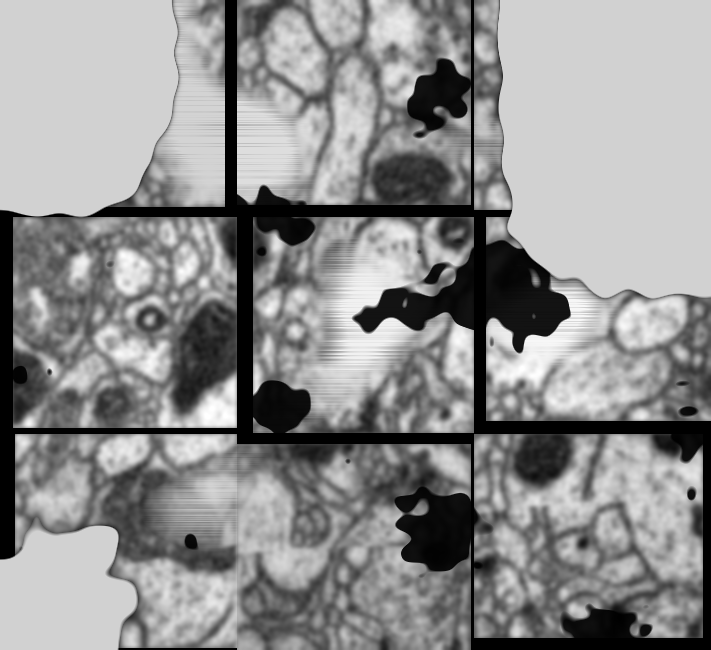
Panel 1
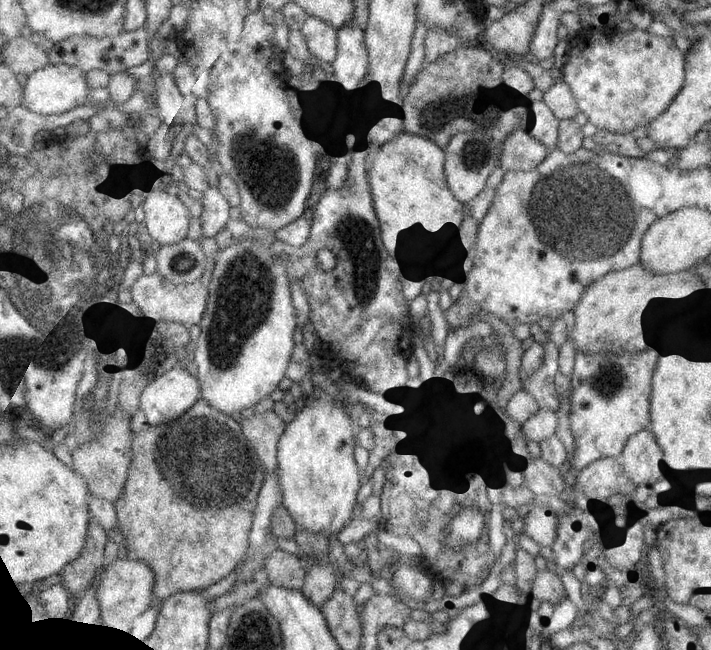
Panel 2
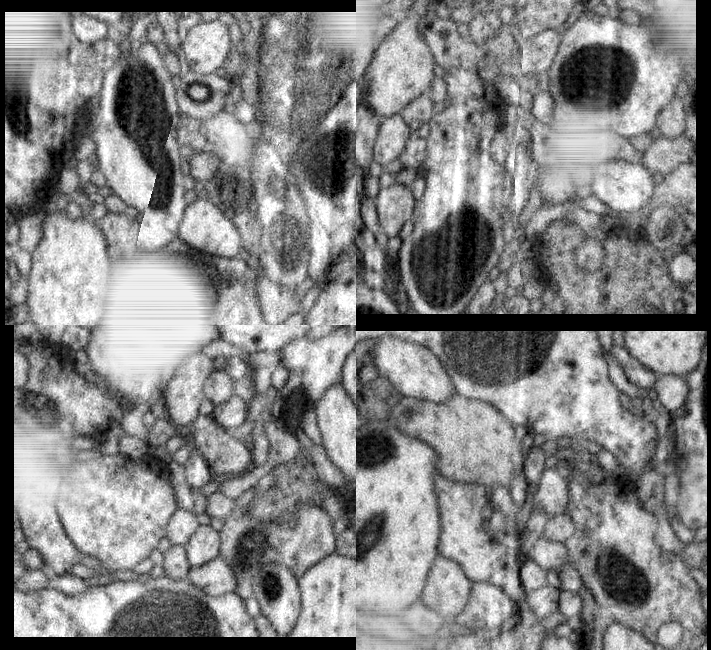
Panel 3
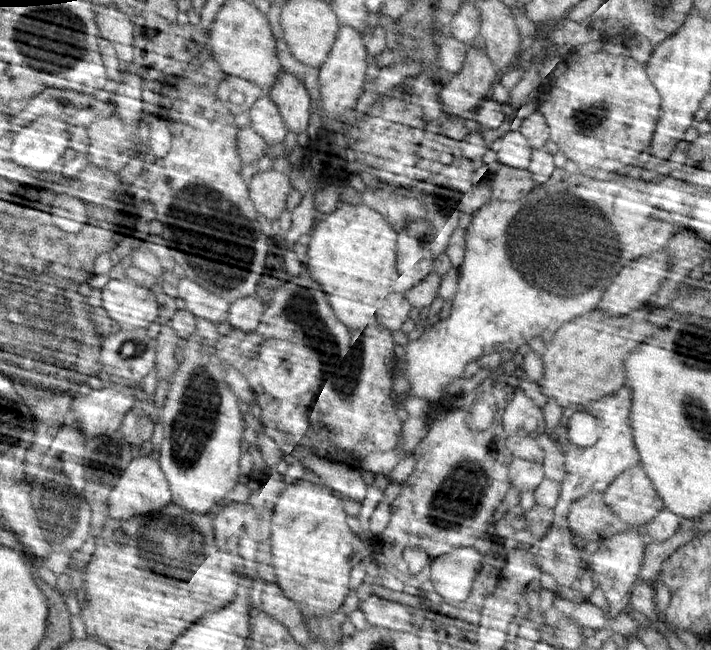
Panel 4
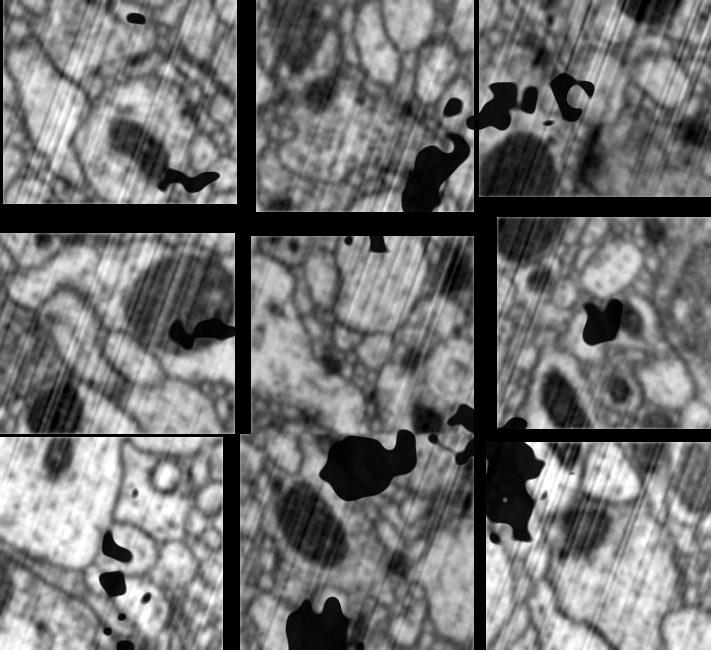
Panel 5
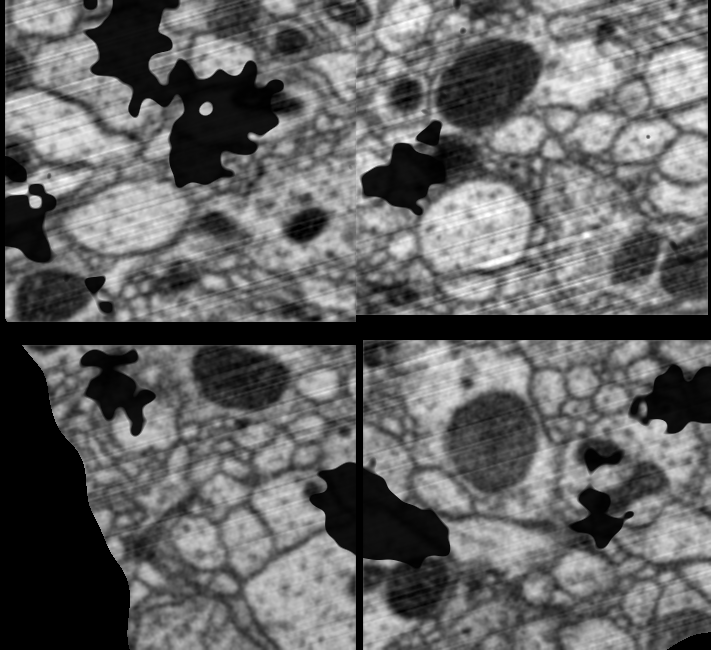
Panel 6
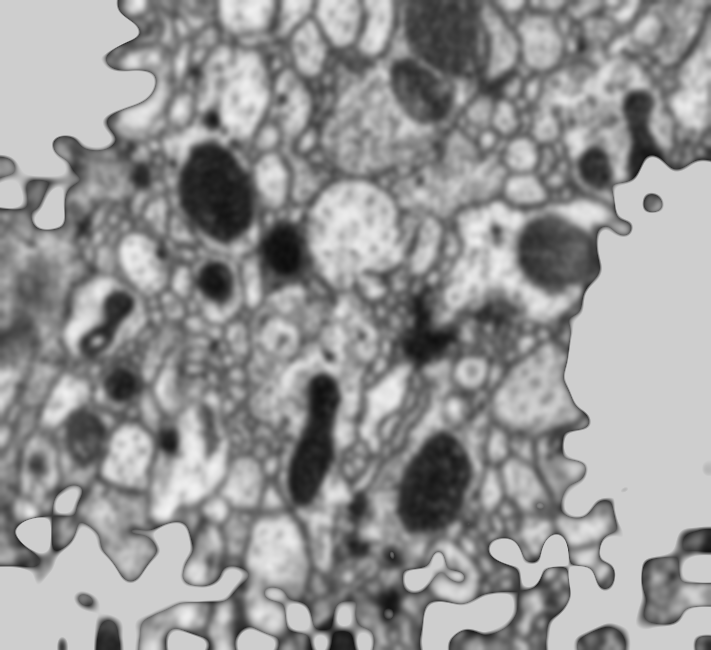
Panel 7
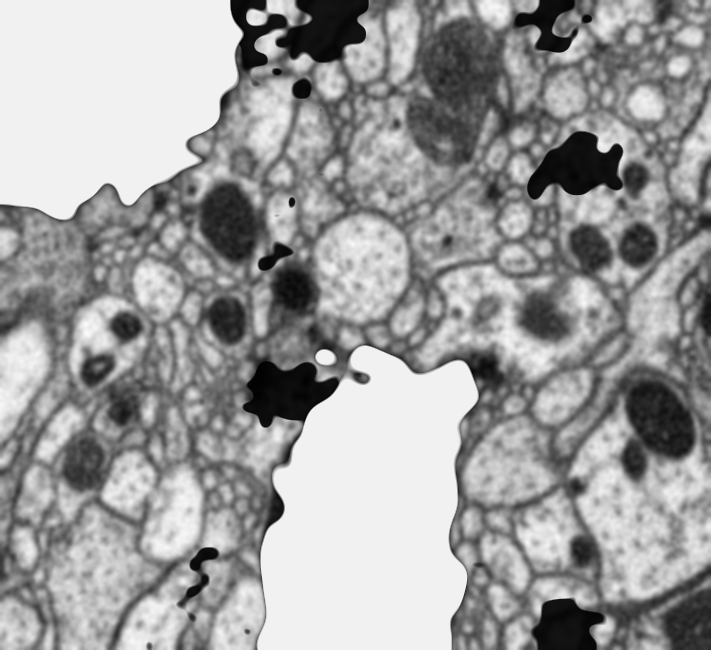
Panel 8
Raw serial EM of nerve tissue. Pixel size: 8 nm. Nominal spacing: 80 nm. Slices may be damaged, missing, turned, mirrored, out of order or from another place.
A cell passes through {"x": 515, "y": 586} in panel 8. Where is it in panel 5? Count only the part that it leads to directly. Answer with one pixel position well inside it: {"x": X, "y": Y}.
{"x": 211, "y": 497}

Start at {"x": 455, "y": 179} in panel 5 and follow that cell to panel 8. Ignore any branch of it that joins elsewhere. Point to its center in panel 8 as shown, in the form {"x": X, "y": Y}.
{"x": 284, "y": 215}

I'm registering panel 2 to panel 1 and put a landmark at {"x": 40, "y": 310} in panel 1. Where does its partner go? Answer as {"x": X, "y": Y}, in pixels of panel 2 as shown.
{"x": 51, "y": 295}

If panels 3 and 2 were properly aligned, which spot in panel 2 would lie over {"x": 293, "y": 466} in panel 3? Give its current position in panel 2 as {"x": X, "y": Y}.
{"x": 446, "y": 42}

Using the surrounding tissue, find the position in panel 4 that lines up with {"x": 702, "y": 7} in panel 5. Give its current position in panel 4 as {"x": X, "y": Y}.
{"x": 2, "y": 67}

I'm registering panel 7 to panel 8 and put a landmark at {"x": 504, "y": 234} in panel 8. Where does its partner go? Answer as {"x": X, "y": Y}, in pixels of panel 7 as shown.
{"x": 509, "y": 170}

